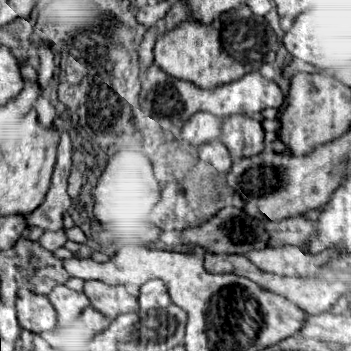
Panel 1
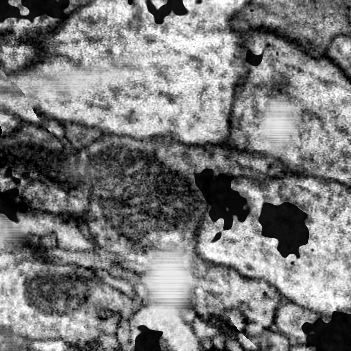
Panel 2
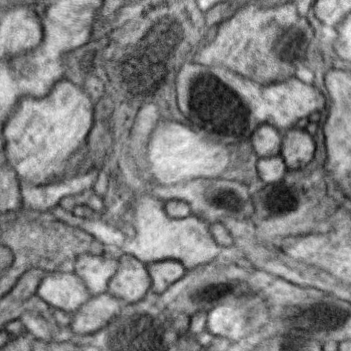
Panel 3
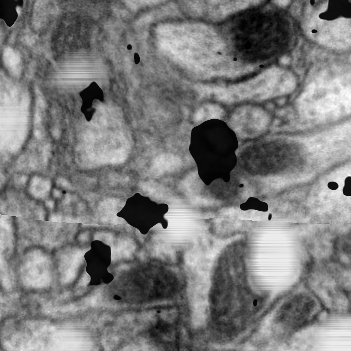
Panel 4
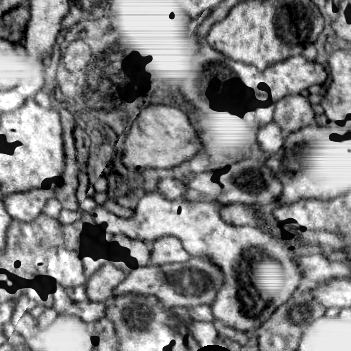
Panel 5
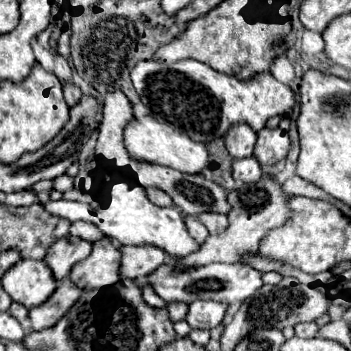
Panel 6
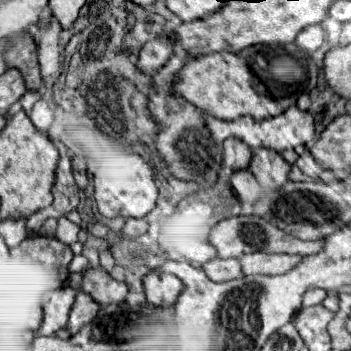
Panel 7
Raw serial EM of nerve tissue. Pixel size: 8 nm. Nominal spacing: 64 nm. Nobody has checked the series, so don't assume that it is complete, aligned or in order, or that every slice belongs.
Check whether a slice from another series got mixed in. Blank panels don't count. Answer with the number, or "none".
2

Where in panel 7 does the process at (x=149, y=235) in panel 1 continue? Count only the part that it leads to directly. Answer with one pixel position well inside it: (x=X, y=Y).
(x=136, y=228)

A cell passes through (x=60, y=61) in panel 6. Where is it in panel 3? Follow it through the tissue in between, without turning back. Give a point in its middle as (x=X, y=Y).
(x=93, y=85)

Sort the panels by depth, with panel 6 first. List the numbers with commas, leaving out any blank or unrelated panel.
6, 3, 5, 1, 4, 7

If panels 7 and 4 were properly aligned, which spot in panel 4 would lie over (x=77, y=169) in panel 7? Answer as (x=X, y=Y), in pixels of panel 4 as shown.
(x=51, y=121)

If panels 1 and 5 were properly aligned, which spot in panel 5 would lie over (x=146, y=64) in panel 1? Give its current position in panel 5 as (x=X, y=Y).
(x=200, y=50)

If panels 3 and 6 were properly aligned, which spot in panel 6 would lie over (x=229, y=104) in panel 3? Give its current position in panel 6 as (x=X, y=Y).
(x=197, y=102)

